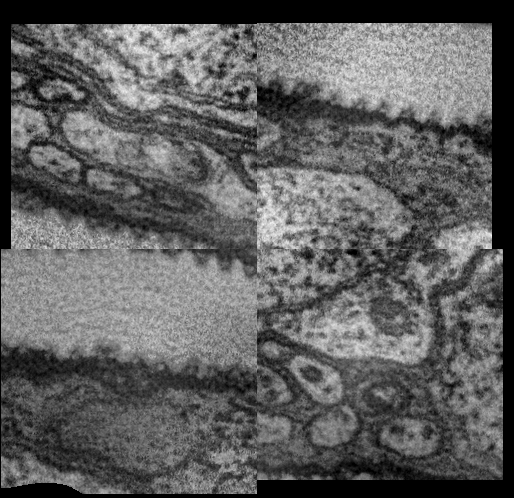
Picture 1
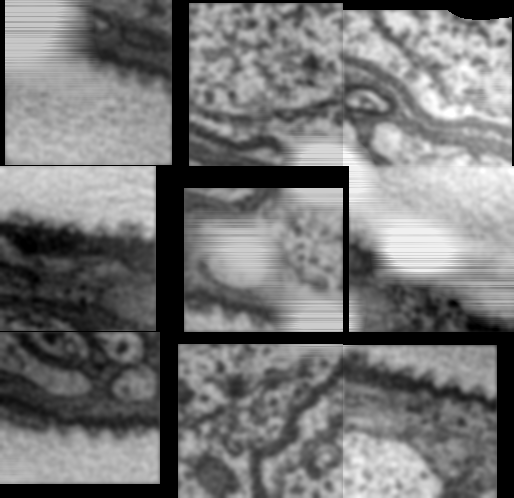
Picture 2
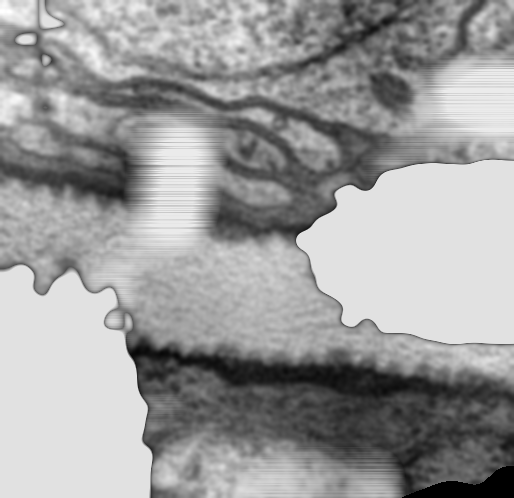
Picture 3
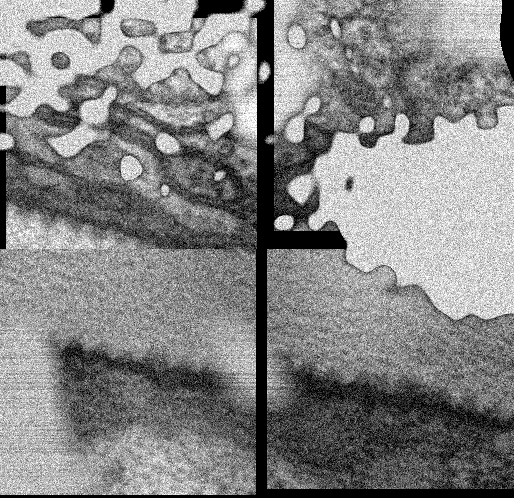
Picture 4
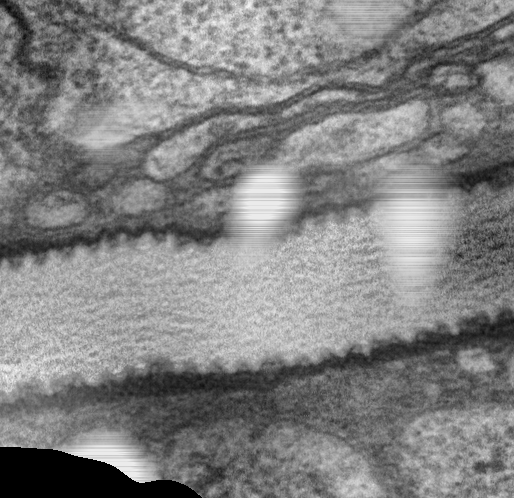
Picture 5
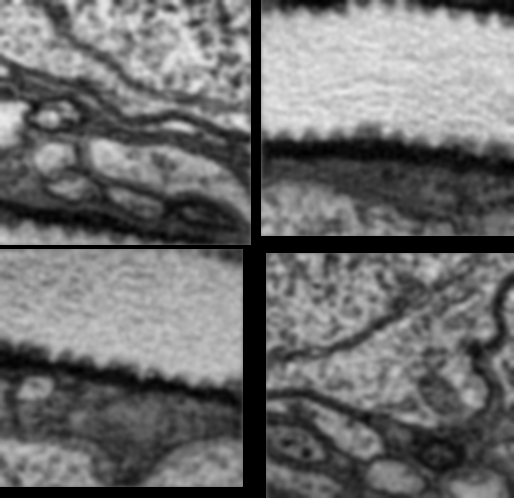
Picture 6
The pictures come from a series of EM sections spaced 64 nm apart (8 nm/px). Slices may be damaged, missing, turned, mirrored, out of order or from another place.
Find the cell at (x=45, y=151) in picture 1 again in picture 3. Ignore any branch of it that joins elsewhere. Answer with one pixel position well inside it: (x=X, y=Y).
(x=32, y=137)

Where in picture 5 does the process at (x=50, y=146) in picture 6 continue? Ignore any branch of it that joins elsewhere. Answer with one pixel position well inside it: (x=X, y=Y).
(x=464, y=121)

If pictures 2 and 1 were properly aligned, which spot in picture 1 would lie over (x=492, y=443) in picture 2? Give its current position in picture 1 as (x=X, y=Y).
(x=448, y=174)

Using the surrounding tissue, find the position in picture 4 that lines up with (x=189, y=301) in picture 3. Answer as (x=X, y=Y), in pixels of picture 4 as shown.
(x=122, y=303)

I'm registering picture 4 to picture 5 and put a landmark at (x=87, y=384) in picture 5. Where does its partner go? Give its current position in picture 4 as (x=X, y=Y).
(x=350, y=383)

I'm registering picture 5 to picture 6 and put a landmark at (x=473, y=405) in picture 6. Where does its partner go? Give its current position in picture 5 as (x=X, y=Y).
(x=49, y=129)

